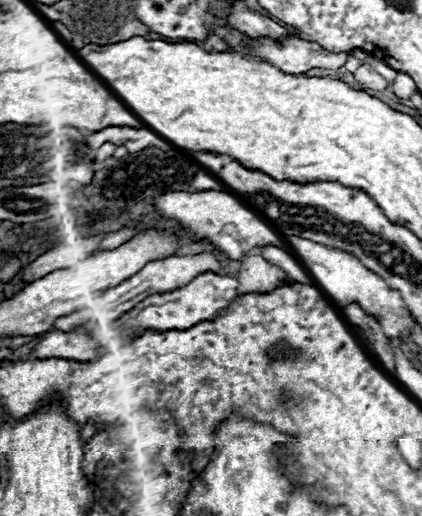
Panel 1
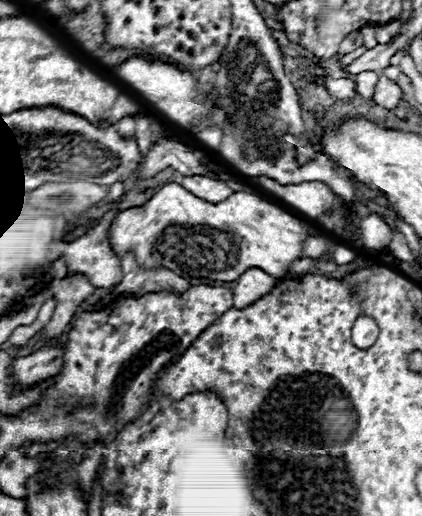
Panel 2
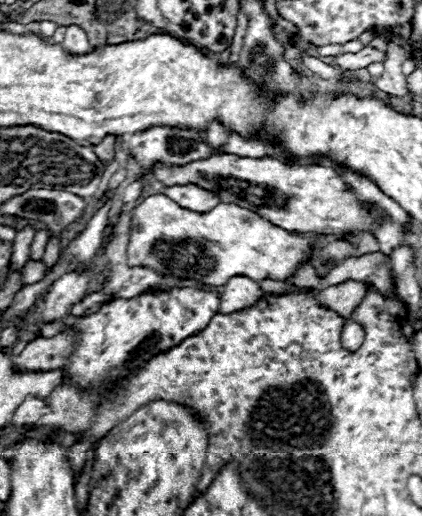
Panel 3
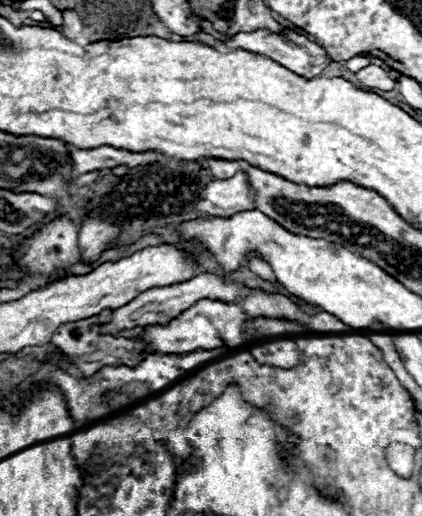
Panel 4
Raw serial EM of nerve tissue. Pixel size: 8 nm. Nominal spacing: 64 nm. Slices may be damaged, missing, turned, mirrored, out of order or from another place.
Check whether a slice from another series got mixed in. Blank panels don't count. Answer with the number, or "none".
none

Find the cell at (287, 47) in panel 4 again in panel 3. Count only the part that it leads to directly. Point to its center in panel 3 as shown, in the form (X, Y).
(352, 61)

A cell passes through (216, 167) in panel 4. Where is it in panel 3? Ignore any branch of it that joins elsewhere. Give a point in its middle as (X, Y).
(217, 135)

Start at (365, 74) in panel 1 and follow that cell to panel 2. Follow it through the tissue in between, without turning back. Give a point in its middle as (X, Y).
(386, 93)

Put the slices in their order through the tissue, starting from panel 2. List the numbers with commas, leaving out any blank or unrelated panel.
2, 3, 1, 4

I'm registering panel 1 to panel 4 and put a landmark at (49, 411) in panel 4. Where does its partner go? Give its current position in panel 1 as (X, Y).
(52, 397)

